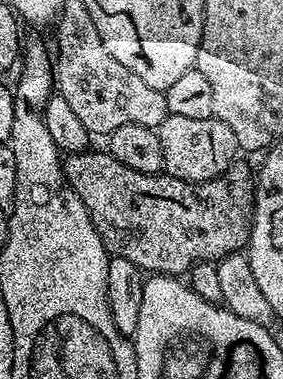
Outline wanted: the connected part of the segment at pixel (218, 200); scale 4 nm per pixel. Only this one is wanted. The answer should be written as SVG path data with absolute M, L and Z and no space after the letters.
M94 151L69 153L63 159L63 172L70 188L88 210L89 220L110 256L127 258L144 272L182 276L197 262L217 262L249 245L256 183L253 167L235 160L224 174L214 179L188 183L165 172L150 175L132 170L107 151Z

